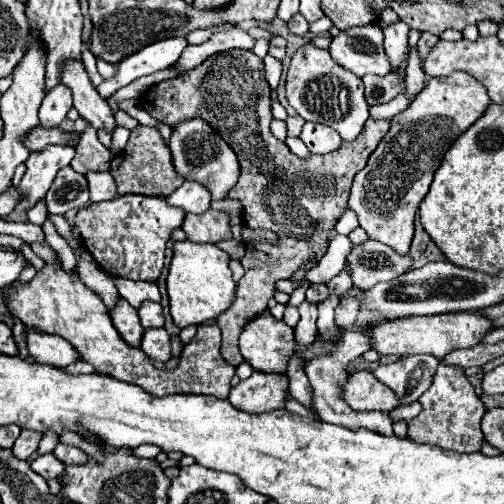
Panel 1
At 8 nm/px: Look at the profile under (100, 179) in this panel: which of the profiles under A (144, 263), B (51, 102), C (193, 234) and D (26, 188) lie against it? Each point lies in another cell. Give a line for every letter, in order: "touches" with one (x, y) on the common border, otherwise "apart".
A: touches (103, 200)
B: apart
C: apart
D: apart

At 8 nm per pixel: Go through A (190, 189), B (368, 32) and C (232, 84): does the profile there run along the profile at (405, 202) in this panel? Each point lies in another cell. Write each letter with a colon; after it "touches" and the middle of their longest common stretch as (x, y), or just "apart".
A: apart
B: apart
C: touches (366, 163)

